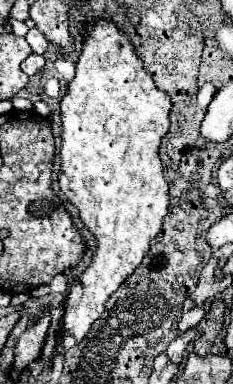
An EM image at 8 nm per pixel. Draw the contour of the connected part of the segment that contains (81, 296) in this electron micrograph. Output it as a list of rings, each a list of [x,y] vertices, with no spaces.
[[[99,18],[91,22],[89,28],[79,30],[83,36],[83,48],[77,60],[77,72],[67,86],[67,94],[61,98],[61,120],[63,120],[63,146],[61,156],[61,174],[59,186],[61,192],[77,206],[81,212],[83,224],[97,238],[97,252],[93,262],[83,272],[81,280],[71,286],[71,292],[65,300],[65,318],[61,324],[63,336],[75,336],[77,342],[85,338],[91,324],[103,314],[107,298],[123,284],[127,276],[135,272],[143,256],[149,250],[151,238],[161,230],[163,218],[169,206],[167,182],[163,178],[163,164],[159,158],[161,138],[169,132],[169,114],[171,98],[167,92],[161,92],[151,74],[143,68],[143,60],[135,54],[129,38],[115,26],[115,22]]]

